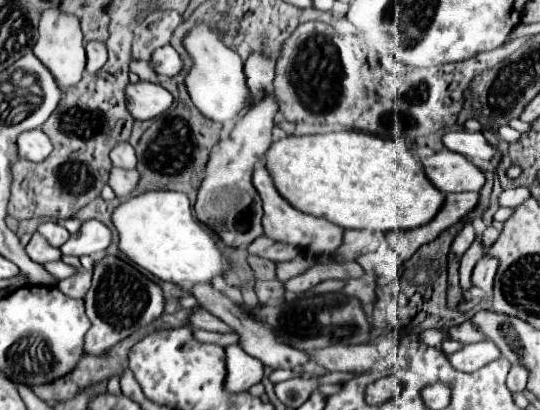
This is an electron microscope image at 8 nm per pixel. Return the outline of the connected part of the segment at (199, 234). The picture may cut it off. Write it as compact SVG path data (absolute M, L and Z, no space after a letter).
M146 191L142 195L136 195L124 203L120 203L112 213L112 225L118 233L118 249L138 267L150 271L162 281L176 283L180 287L188 287L190 283L206 283L212 281L216 275L222 275L228 269L226 259L216 247L216 241L212 239L208 229L202 229L202 223L198 223L192 215L190 201L184 193L178 191Z

